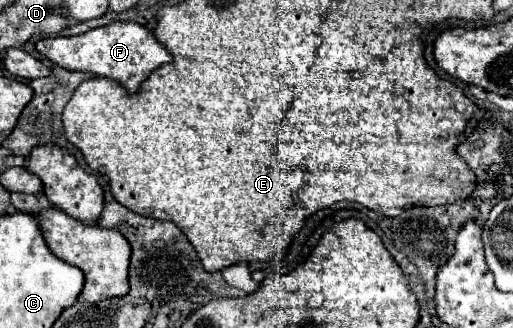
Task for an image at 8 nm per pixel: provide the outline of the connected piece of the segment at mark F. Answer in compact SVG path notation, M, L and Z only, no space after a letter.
M112 22L108 26L92 28L84 34L76 34L76 36L42 38L36 42L36 50L56 66L62 66L66 70L90 72L100 78L116 80L128 92L136 92L138 86L146 80L146 76L154 68L172 60L172 56L156 40L156 36L148 28L144 28L136 22Z

